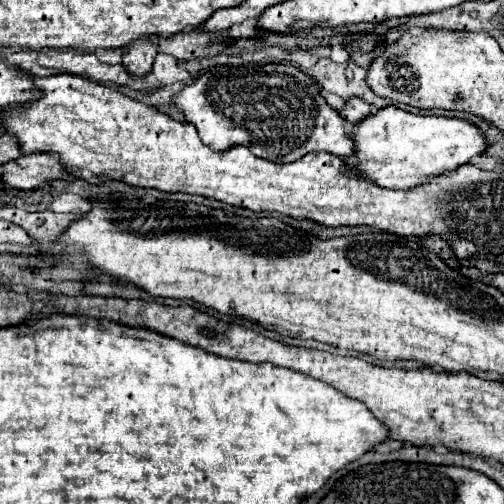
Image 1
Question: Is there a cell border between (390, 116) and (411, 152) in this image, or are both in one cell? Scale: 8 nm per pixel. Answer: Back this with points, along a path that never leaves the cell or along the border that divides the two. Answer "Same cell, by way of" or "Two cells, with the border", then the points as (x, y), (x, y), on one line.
Same cell, by way of (395, 134)

